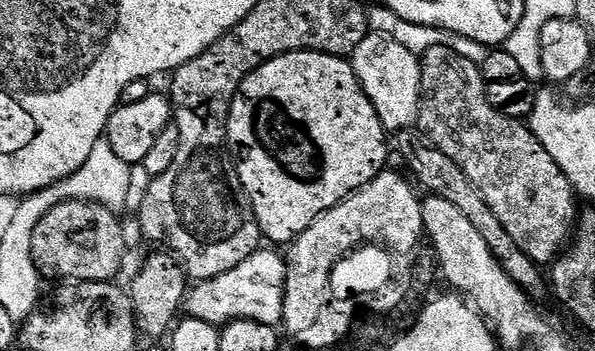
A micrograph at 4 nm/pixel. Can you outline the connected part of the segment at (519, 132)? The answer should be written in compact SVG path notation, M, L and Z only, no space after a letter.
M446 46L431 48L420 55L421 64L421 107L417 113L417 126L430 146L434 146L443 156L449 156L463 168L467 180L479 188L479 196L487 200L487 208L495 212L499 224L507 228L507 236L515 240L518 248L532 262L549 264L560 255L570 241L579 213L578 195L567 176L547 156L547 150L539 144L536 136L529 131L524 121L509 119L496 111L488 103L486 85L481 75L481 67L471 60L465 60L459 52Z

